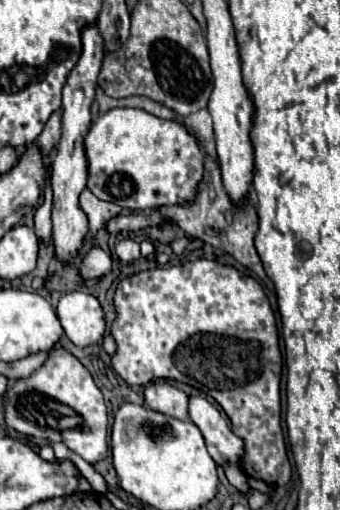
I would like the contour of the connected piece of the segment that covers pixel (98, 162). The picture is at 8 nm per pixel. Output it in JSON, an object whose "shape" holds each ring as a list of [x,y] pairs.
{"shape":[[[112,109],[96,117],[84,137],[88,159],[88,189],[102,201],[110,201],[124,211],[144,211],[192,199],[196,183],[202,179],[202,153],[194,137],[178,123],[158,119],[142,109]]]}

